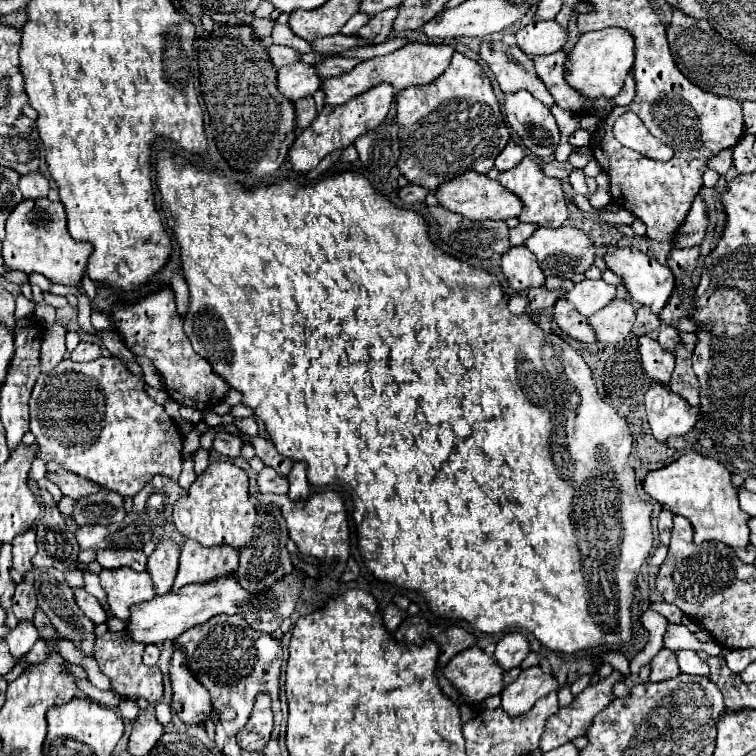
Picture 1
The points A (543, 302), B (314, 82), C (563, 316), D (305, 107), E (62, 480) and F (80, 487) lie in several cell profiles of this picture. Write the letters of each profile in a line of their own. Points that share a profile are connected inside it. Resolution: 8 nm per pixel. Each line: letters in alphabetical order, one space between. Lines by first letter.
A
B
C
D
E F

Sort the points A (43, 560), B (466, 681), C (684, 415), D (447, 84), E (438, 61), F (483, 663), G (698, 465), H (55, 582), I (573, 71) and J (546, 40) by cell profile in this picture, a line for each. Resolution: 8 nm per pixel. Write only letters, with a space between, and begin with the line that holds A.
A
B F
C
D
E
G
H
I
J

